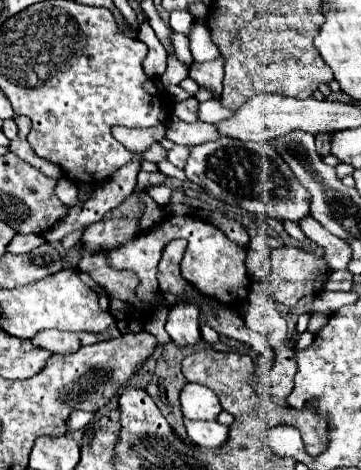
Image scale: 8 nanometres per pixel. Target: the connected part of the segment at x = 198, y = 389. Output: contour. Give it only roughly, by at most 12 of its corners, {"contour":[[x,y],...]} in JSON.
{"contour":[[186,384],[180,404],[190,420],[216,420],[218,396],[202,384]]}

